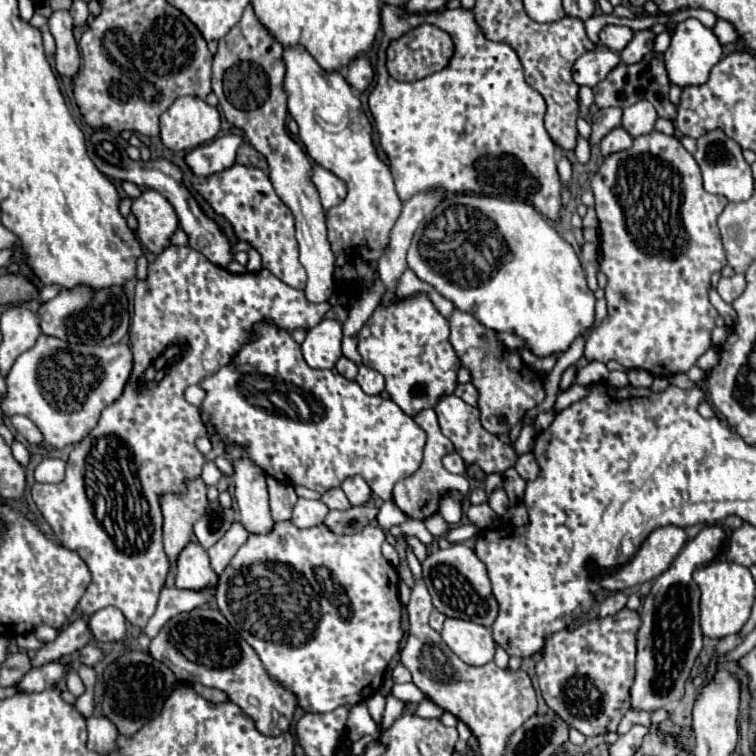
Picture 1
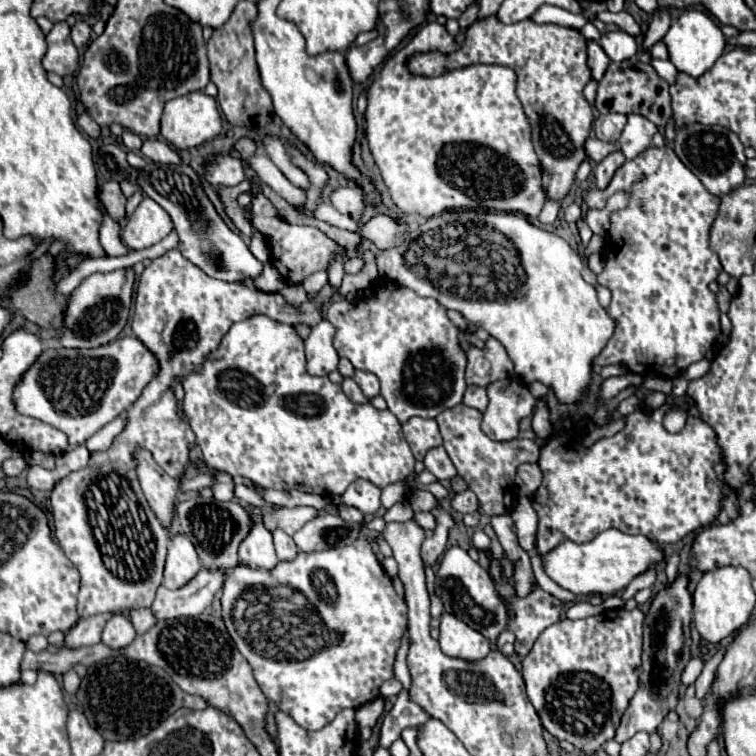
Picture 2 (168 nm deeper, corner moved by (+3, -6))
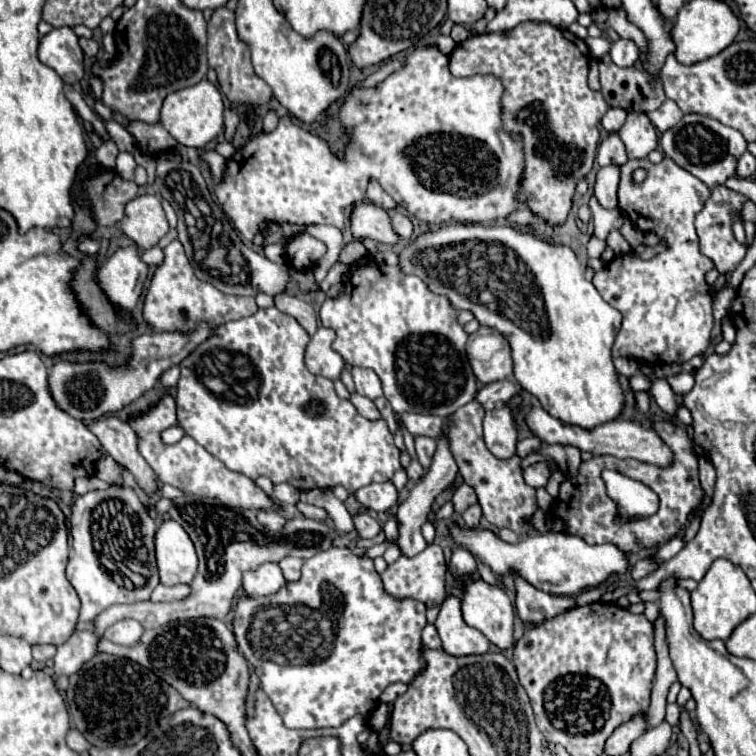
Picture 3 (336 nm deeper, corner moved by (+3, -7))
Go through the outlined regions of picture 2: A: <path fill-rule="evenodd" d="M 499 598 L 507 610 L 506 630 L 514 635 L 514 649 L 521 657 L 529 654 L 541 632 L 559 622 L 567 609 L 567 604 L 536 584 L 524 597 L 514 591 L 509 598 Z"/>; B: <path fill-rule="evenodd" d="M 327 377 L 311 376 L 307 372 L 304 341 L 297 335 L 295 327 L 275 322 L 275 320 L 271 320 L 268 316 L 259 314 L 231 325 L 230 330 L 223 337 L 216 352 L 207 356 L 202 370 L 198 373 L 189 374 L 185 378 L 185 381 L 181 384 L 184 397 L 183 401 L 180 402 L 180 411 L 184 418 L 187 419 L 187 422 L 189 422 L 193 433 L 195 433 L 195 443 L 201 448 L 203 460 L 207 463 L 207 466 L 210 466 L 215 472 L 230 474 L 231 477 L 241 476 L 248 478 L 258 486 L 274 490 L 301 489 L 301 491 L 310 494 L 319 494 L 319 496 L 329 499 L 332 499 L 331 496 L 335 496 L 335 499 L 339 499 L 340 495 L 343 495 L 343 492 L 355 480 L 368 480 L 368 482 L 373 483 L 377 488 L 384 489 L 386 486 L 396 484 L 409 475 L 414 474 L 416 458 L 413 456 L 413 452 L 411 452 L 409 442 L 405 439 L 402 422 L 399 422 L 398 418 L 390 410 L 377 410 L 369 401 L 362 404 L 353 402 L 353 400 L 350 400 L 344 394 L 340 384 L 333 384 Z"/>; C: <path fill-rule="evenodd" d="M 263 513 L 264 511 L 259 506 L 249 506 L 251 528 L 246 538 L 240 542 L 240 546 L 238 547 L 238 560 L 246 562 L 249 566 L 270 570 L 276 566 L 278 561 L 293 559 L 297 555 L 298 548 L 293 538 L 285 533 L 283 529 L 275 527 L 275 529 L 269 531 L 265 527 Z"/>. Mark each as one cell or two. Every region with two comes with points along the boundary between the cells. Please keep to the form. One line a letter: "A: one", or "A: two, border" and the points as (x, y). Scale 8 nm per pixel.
A: one
B: one
C: two, border (272, 531), (273, 547), (278, 560)

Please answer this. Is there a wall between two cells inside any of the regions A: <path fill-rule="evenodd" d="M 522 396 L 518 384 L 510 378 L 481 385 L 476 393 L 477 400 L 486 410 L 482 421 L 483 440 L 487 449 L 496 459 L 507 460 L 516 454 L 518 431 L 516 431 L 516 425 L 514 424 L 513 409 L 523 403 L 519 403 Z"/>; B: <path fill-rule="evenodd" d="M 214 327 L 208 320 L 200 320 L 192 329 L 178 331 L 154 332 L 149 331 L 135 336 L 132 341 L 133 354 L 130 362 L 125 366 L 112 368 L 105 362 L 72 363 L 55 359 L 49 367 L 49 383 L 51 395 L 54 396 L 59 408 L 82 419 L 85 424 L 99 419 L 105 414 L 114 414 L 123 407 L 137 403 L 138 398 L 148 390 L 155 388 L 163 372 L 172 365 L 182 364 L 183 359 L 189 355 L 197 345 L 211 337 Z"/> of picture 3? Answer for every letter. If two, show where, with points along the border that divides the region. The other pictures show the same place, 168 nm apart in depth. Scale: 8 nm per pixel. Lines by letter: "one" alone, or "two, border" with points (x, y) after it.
A: two, border (519, 393), (504, 406), (486, 411)
B: one

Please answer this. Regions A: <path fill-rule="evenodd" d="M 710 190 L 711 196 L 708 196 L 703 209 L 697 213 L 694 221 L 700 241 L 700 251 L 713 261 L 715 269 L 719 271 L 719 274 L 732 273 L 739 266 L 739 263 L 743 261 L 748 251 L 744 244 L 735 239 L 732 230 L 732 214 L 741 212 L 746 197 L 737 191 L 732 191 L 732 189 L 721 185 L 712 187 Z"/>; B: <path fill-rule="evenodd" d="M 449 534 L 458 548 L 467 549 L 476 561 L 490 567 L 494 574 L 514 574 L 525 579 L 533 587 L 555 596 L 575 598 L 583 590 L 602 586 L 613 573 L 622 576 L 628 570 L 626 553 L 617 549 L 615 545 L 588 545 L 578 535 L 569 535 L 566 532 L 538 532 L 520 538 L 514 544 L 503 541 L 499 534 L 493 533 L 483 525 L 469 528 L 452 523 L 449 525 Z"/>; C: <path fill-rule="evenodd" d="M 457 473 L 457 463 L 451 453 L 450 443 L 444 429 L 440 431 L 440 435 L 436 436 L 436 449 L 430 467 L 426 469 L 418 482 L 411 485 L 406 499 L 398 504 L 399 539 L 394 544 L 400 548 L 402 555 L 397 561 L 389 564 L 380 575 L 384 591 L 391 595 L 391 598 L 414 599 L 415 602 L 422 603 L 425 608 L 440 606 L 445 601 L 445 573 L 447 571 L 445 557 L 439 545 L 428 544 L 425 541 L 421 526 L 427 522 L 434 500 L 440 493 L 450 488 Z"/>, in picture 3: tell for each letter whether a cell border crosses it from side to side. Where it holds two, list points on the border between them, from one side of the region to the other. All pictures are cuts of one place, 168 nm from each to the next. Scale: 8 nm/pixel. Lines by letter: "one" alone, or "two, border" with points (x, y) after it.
A: one
B: one
C: two, border (427, 543), (424, 548), (415, 554), (402, 554)

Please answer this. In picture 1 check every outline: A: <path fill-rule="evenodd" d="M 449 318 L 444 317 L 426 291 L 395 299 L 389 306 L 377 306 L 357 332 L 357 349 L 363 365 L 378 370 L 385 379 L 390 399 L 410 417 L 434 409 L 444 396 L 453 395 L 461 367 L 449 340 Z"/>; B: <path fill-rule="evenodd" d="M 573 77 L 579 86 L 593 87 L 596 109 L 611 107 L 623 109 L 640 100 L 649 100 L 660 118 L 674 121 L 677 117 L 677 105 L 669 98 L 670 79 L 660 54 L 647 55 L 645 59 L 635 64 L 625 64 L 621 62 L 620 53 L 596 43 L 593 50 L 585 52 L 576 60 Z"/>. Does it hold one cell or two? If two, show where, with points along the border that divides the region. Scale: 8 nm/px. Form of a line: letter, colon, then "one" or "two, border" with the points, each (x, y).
A: one
B: two, border (620, 60), (607, 74), (593, 87)

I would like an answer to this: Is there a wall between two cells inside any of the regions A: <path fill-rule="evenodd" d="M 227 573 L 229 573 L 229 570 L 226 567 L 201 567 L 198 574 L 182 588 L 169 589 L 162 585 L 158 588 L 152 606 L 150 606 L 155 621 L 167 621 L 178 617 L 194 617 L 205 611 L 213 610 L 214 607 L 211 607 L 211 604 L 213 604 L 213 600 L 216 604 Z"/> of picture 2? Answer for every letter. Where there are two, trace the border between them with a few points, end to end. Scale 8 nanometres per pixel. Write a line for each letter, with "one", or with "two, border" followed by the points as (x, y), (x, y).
A: one

